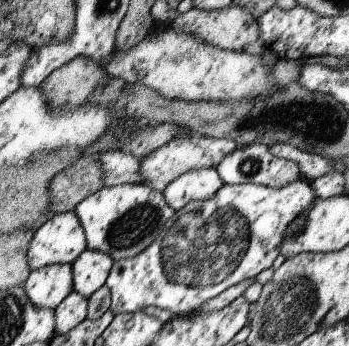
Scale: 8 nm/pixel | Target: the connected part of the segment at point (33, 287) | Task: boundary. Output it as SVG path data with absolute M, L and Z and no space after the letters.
M72 264L45 266L32 270L22 288L34 306L55 310L74 291L72 277Z

